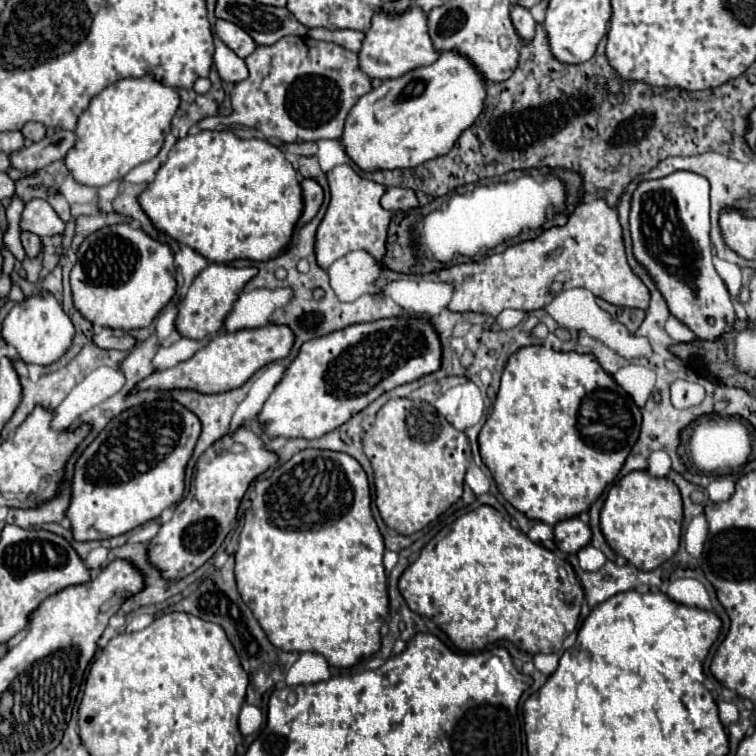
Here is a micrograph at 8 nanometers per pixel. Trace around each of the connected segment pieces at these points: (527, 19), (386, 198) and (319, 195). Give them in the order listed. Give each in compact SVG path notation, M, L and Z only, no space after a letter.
M516 4L516 6L512 6L510 16L512 16L512 24L514 24L518 36L520 36L524 42L530 42L530 38L534 36L534 26L536 26L536 22L534 22L530 10L524 8L524 6L520 6L520 4Z
M388 188L386 194L382 196L380 204L386 208L386 210L412 210L412 208L418 208L418 196L414 190L410 188Z
M304 178L302 190L304 190L304 212L302 212L300 224L310 222L316 216L316 212L320 210L322 200L324 200L324 190L318 184L318 180L314 180L314 178Z

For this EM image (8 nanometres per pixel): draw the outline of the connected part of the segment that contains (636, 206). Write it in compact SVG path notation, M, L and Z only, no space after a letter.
M682 170L682 172L674 172L674 174L670 174L670 176L666 176L666 178L660 178L660 180L646 180L646 182L642 182L642 184L636 188L634 196L632 196L630 232L632 232L632 242L634 242L634 256L636 256L636 260L638 260L640 264L644 264L646 270L650 272L652 280L656 282L658 290L660 290L662 296L664 296L664 300L668 302L668 308L670 308L672 316L676 316L682 324L686 324L700 340L710 340L710 342L716 340L716 338L720 338L722 334L726 334L726 332L730 332L730 330L734 328L736 314L734 314L732 298L730 298L730 294L728 294L728 290L726 290L722 278L718 276L718 272L716 272L716 268L714 268L714 264L712 264L712 244L710 244L710 200L708 200L708 180L706 180L706 178L702 178L700 174Z

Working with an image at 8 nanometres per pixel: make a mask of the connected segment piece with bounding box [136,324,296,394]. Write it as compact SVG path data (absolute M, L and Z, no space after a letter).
M268 324L262 328L244 328L236 330L232 334L220 332L206 346L202 346L194 358L180 362L174 368L168 370L158 370L152 376L144 378L136 390L148 390L148 388L162 388L162 390L172 390L172 388L190 388L190 390L202 390L206 394L216 394L216 392L226 392L232 388L242 386L256 370L262 366L286 358L294 346L294 332L286 324Z

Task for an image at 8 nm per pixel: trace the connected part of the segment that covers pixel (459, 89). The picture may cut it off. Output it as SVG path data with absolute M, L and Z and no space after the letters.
M446 50L434 64L400 78L382 80L350 110L342 134L346 154L366 172L414 168L446 154L484 110L486 78L458 50Z

